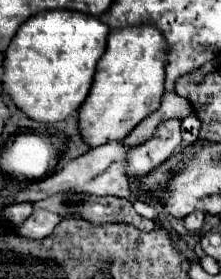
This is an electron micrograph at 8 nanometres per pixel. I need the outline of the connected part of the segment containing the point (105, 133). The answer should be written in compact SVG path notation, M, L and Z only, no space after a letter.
M153 25L113 31L97 63L93 85L77 113L81 139L89 147L123 141L147 115L159 109L165 81L165 39Z

